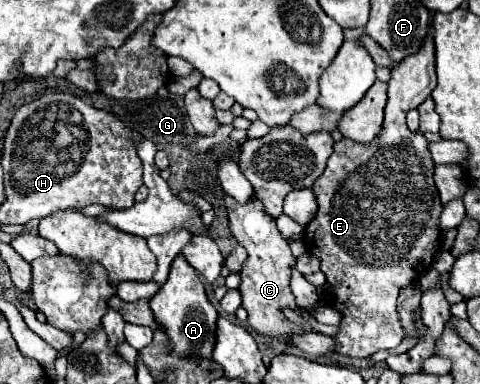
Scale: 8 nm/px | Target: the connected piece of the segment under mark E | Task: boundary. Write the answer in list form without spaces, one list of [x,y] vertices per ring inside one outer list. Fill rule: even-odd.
[[[430,24],[428,28],[428,34],[424,38],[424,44],[420,46],[420,50],[408,58],[404,58],[400,64],[396,64],[392,68],[392,76],[388,80],[388,104],[386,104],[386,116],[384,116],[384,126],[382,126],[382,132],[380,132],[380,138],[376,138],[376,142],[370,142],[370,144],[358,144],[358,142],[352,142],[352,140],[340,140],[334,144],[334,152],[332,156],[328,158],[328,166],[326,170],[322,172],[322,176],[314,182],[312,190],[316,194],[316,200],[318,200],[318,214],[314,216],[314,220],[306,226],[304,230],[304,244],[308,248],[310,254],[318,256],[320,258],[320,270],[326,274],[326,280],[328,284],[336,286],[336,300],[330,300],[330,304],[334,308],[338,308],[342,312],[342,322],[340,322],[340,332],[334,336],[338,348],[336,352],[344,354],[344,356],[352,356],[352,358],[370,358],[372,354],[376,354],[378,350],[390,350],[390,348],[396,348],[400,346],[402,338],[404,338],[404,332],[402,332],[402,326],[398,322],[398,312],[396,312],[396,298],[400,294],[400,290],[412,282],[416,282],[434,262],[434,256],[436,252],[440,250],[440,212],[442,212],[442,204],[440,204],[440,196],[438,196],[438,190],[436,190],[436,184],[434,184],[434,162],[432,162],[432,156],[428,152],[428,140],[422,136],[422,134],[416,134],[412,132],[408,126],[406,126],[406,112],[408,110],[414,110],[418,108],[428,96],[430,92],[436,88],[436,64],[434,64],[434,40],[432,40],[432,32],[434,32],[434,26]]]

